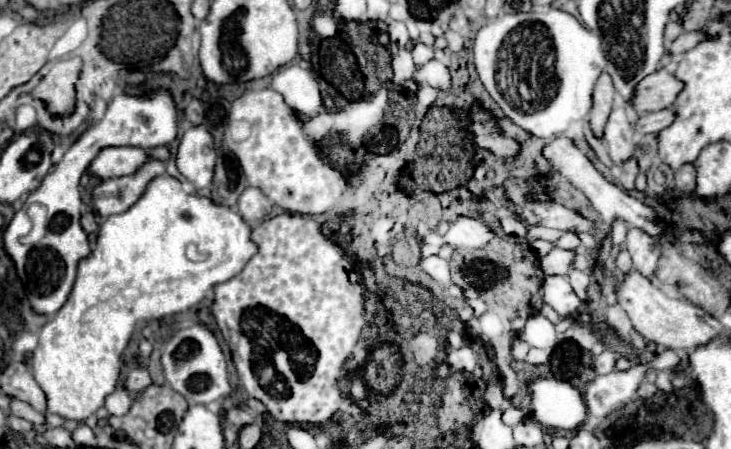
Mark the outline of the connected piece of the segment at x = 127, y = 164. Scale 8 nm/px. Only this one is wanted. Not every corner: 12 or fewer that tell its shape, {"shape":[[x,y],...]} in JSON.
{"shape":[[103,148],[89,164],[101,180],[133,174],[147,154],[141,148]]}

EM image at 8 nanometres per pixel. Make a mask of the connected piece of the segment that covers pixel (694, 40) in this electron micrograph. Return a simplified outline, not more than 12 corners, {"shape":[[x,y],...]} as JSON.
{"shape":[[683,32],[671,42],[671,56],[691,50],[703,40],[703,32]]}

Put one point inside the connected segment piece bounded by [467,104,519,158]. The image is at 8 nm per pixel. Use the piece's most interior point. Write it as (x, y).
(484, 132)

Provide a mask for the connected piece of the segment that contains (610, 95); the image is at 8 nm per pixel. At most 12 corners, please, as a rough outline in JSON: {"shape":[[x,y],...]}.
{"shape":[[603,72],[595,84],[591,130],[603,138],[615,88]]}

